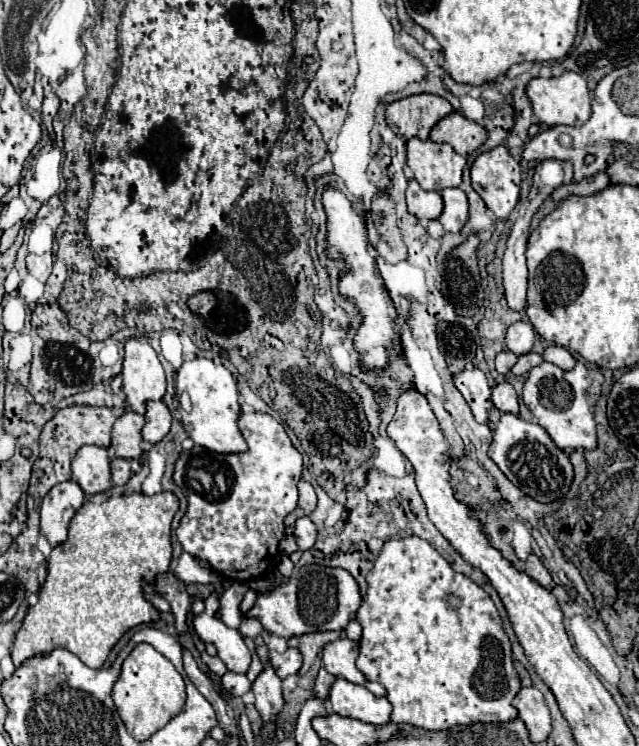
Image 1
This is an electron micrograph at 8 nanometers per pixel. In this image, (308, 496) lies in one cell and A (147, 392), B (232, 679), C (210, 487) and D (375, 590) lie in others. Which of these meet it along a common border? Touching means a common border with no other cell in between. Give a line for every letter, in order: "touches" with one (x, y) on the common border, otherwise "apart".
A: apart
B: apart
C: touches (296, 505)
D: apart

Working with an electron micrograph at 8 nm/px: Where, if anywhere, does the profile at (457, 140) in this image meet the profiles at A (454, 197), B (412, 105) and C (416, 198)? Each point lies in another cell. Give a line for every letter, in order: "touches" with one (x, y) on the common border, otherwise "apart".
A: apart
B: touches (438, 121)
C: apart

